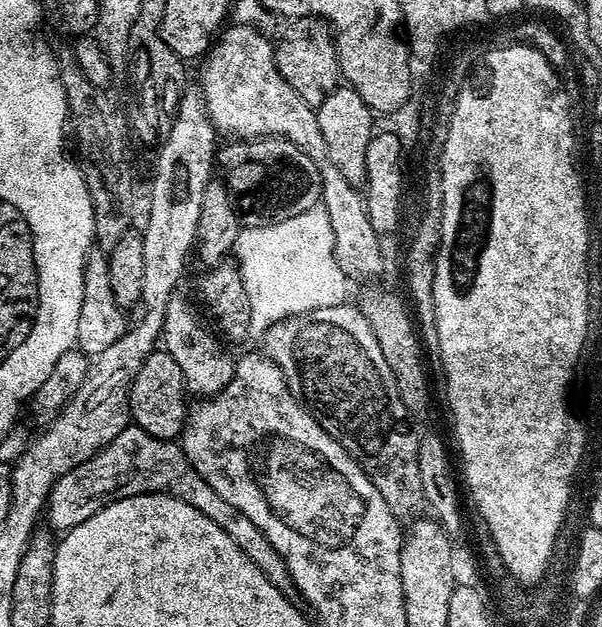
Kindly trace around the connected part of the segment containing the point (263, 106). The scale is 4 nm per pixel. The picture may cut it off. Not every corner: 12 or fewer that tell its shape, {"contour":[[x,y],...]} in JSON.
{"contour":[[229,25],[198,90],[221,135],[288,138],[340,194],[315,109],[283,78],[276,47]]}

